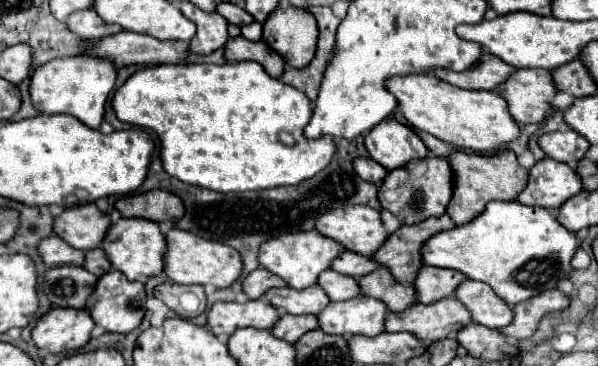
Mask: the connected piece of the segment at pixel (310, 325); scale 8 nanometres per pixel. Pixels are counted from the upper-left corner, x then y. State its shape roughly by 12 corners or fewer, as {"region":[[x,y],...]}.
{"region":[[283,314],[273,326],[277,338],[295,344],[319,328],[317,316]]}

